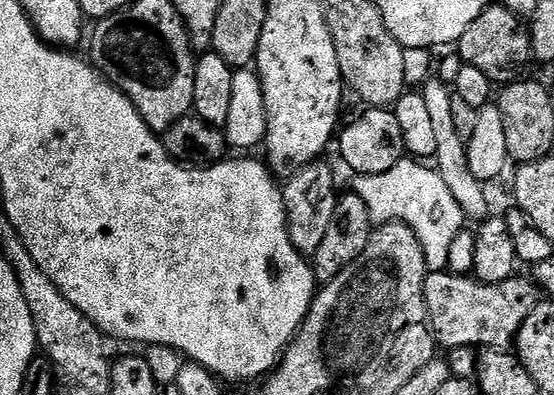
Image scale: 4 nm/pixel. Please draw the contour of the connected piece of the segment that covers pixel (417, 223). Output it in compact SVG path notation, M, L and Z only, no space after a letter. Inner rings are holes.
M406 157L395 165L395 169L387 169L387 173L378 175L362 175L352 180L352 190L359 196L369 210L374 224L406 223L419 237L419 245L423 245L423 253L430 271L444 271L448 268L447 256L451 250L451 241L467 223L467 216L461 210L459 201L451 197L451 189L447 189L447 181L432 166Z

